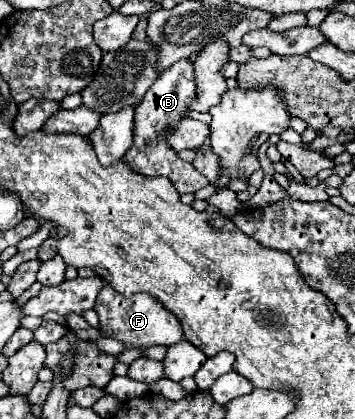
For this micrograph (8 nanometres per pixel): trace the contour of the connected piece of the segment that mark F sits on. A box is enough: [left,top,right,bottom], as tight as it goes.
[96,285,182,347]

